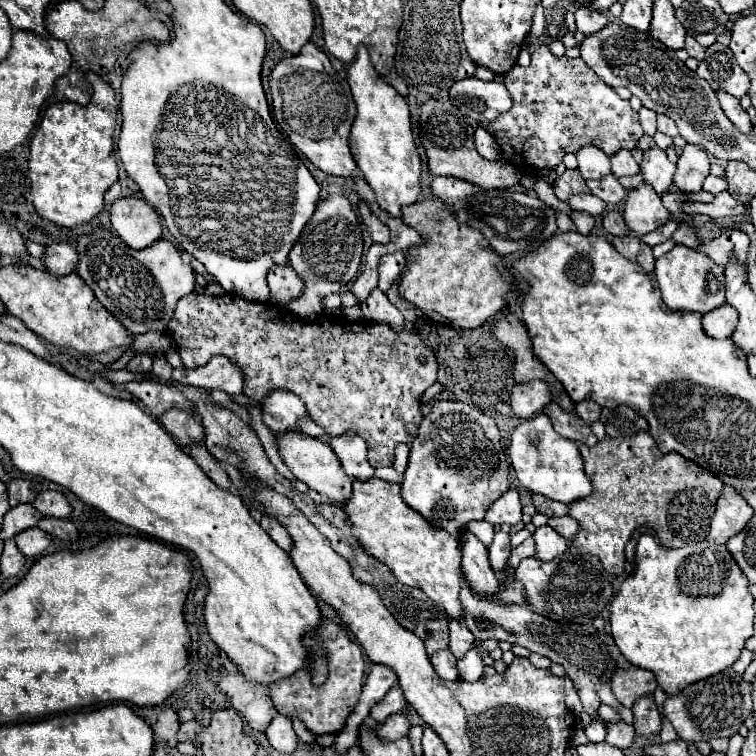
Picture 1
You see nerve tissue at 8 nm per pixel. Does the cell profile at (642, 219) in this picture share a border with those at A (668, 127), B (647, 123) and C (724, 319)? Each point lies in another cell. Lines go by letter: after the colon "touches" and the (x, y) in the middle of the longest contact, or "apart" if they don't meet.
A: apart
B: apart
C: apart

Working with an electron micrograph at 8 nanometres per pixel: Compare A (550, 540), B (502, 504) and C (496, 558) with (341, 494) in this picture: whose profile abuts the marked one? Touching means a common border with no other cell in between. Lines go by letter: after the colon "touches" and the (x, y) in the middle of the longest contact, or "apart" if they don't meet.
A: apart
B: apart
C: apart

